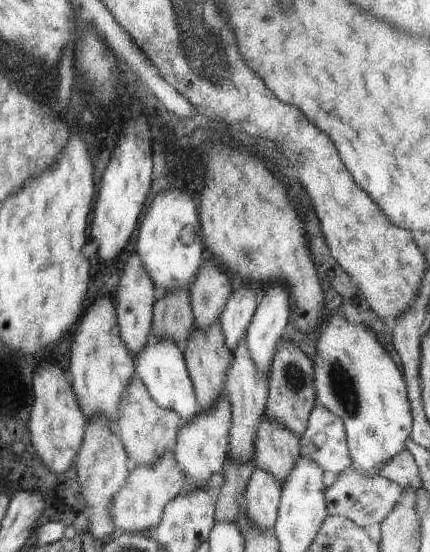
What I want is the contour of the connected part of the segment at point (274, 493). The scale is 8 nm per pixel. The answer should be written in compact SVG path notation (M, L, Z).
M255 468L243 496L243 509L252 527L274 527L278 517L281 491L281 482L274 479L272 473Z

